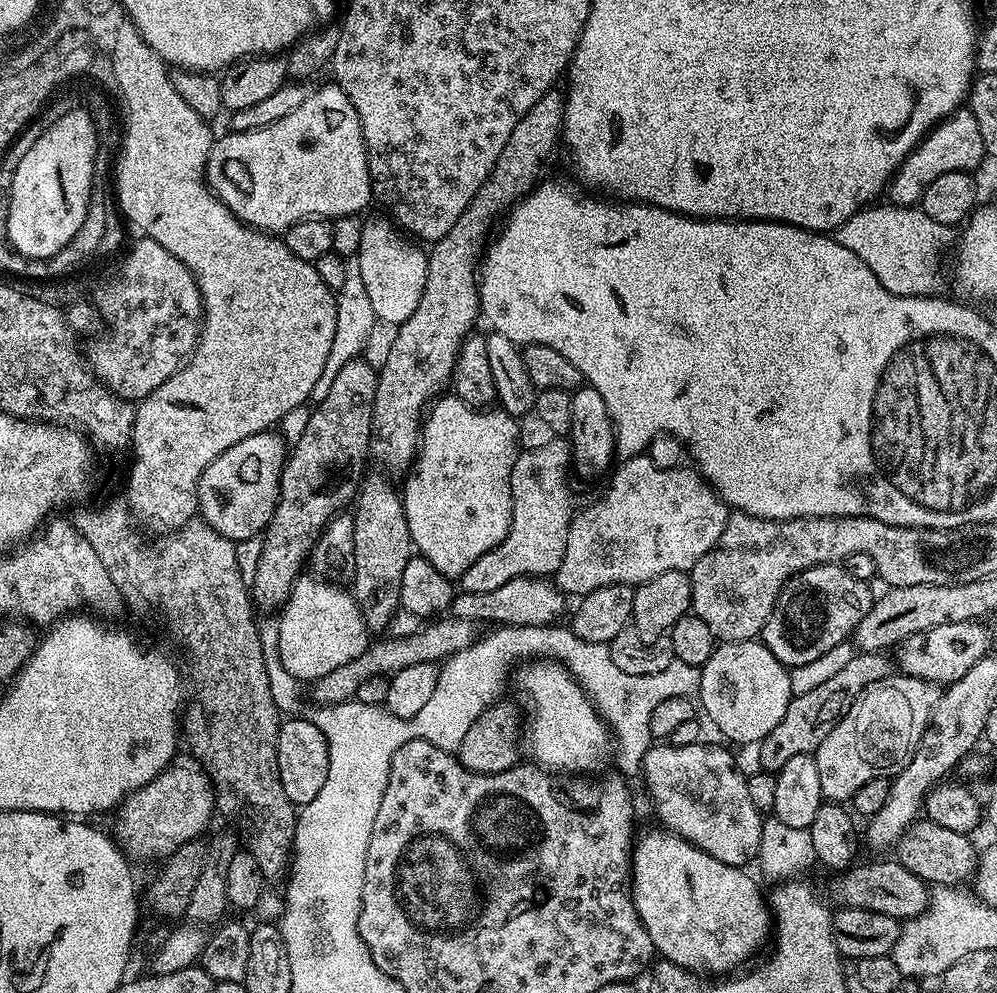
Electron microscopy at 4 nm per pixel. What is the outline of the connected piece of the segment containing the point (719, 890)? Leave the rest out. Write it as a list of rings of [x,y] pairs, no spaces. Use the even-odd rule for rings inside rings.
[[[656,826],[653,832],[648,832],[644,837],[635,841],[632,850],[632,901],[638,910],[638,914],[642,918],[642,922],[646,926],[646,934],[650,934],[650,942],[653,949],[663,959],[674,962],[678,966],[688,969],[689,972],[697,974],[732,974],[737,971],[736,964],[740,964],[743,960],[748,960],[760,947],[764,944],[764,939],[769,939],[770,933],[774,928],[774,921],[770,911],[769,901],[760,893],[760,888],[744,873],[743,867],[735,864],[727,864],[726,862],[718,862],[718,858],[714,858],[710,854],[706,854],[698,846],[694,846],[689,840],[684,840],[677,836],[675,832],[665,830],[663,827]]]

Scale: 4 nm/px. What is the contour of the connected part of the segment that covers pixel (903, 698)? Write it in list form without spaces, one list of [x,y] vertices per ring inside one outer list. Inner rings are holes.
[[[892,674],[887,680],[866,686],[815,750],[825,801],[851,801],[854,790],[870,778],[892,778],[902,771],[924,737],[941,691],[941,685],[903,674]]]

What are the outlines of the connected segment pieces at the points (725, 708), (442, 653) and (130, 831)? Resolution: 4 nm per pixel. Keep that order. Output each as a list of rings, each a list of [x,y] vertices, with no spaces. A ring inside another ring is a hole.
[[[759,639],[755,640],[730,640],[727,642],[717,643],[716,649],[710,654],[710,658],[700,668],[700,690],[698,693],[698,704],[708,715],[708,720],[725,736],[728,740],[733,740],[736,744],[752,744],[759,745],[762,738],[766,738],[766,734],[770,734],[770,730],[774,730],[774,726],[778,726],[778,722],[782,722],[782,714],[786,714],[786,706],[790,706],[793,700],[792,687],[790,686],[790,672],[785,668],[782,662],[778,662],[778,658],[774,658],[774,654],[770,654],[770,650]]]
[[[436,618],[425,623],[428,624],[425,628],[424,625],[417,627],[416,631],[411,632],[409,636],[392,636],[387,638],[388,640],[378,641],[377,644],[376,641],[369,643],[360,657],[346,662],[344,666],[331,671],[330,674],[326,674],[325,677],[311,685],[312,696],[317,700],[315,703],[320,706],[344,704],[347,700],[353,699],[358,686],[362,686],[362,682],[366,682],[372,676],[387,677],[391,673],[402,670],[406,666],[414,666],[418,662],[436,664],[475,642],[478,629],[476,629],[477,625],[473,621],[453,618],[442,619],[444,618]]]
[[[180,754],[164,772],[146,782],[144,788],[131,792],[120,801],[114,812],[114,839],[120,851],[133,861],[159,861],[171,856],[178,846],[201,839],[212,820],[212,812],[214,816],[216,811],[216,790],[211,776],[195,756]]]

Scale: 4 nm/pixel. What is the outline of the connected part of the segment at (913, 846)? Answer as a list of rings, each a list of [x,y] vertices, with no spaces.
[[[920,818],[900,836],[894,846],[894,856],[902,866],[906,866],[906,870],[925,883],[934,886],[958,884],[966,879],[969,881],[975,875],[979,855],[970,840],[967,833],[949,830],[933,820]]]

